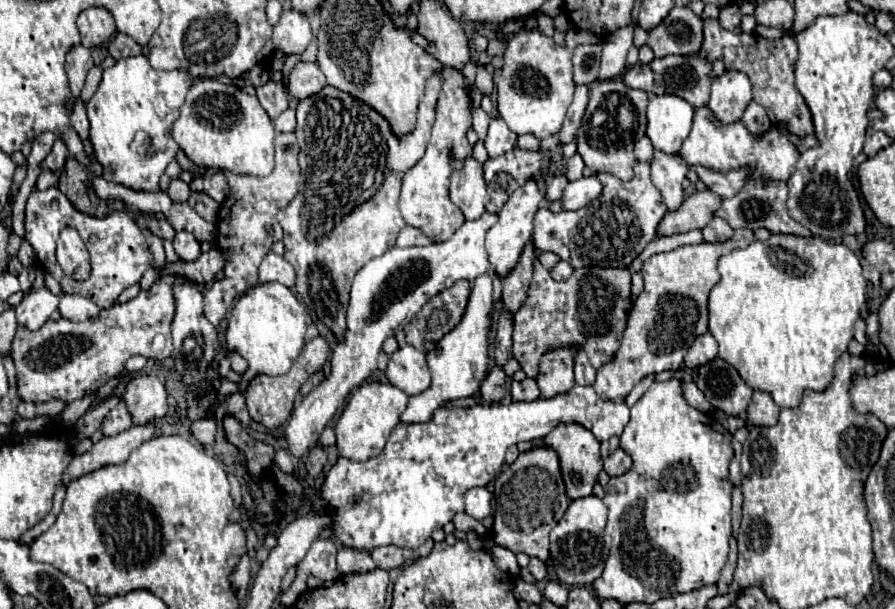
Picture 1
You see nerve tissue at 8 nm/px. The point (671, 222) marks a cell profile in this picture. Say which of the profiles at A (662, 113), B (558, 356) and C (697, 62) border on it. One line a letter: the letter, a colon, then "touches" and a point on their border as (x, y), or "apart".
A: apart
B: apart
C: apart

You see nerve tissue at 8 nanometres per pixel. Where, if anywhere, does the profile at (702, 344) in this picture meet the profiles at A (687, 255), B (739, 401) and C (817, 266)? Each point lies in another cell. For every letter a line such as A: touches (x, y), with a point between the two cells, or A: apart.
A: touches (687, 350)
B: touches (707, 362)
C: touches (716, 341)

